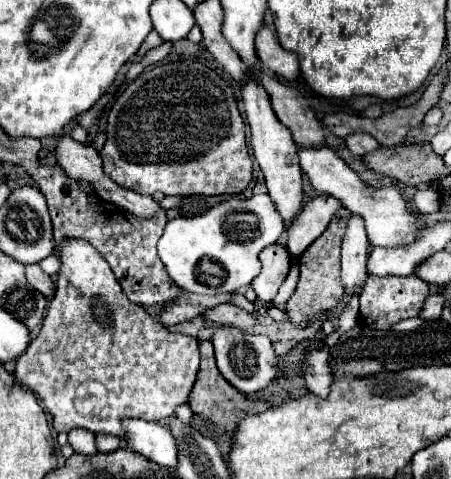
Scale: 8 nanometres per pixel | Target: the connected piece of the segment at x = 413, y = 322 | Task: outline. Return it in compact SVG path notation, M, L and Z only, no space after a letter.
M419 317L408 318L398 322L396 325L390 327L390 331L409 331L414 330L422 324L423 320Z

